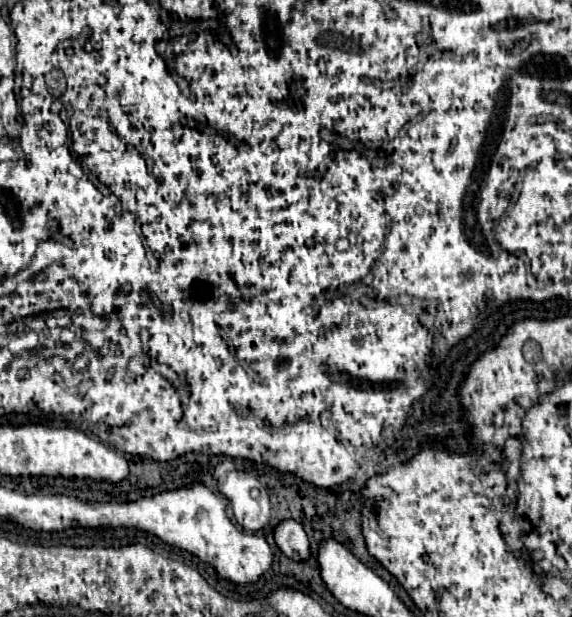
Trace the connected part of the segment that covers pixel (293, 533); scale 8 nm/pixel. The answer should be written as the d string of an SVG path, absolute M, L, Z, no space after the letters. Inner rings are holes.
M285 519L281 521L275 531L275 543L277 547L289 557L289 559L307 559L309 557L309 541L307 535L301 527L301 523L297 523L295 519Z

